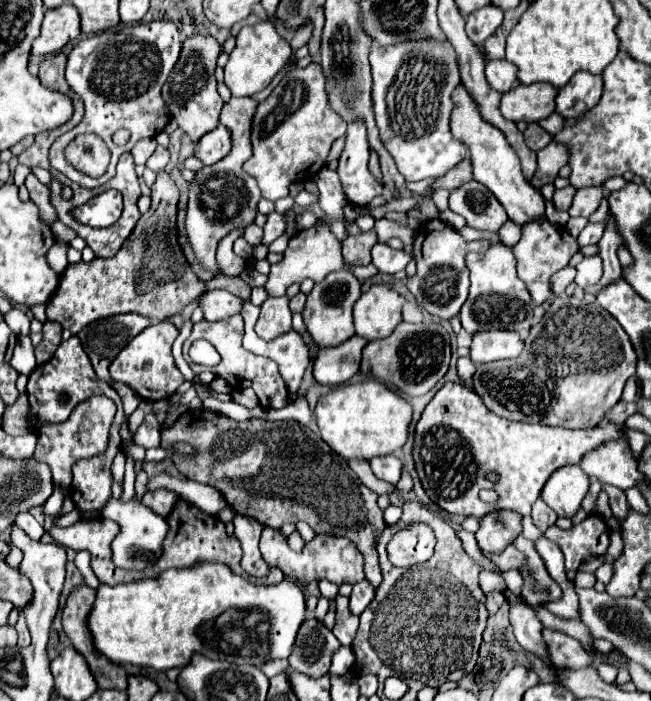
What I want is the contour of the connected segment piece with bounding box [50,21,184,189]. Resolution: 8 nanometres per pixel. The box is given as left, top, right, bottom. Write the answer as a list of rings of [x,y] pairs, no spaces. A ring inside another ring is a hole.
[[[152,21],[152,23],[140,23],[140,25],[124,25],[120,29],[100,33],[98,41],[100,43],[86,57],[74,57],[74,51],[68,57],[66,81],[70,89],[82,99],[84,117],[72,131],[60,135],[50,147],[50,165],[58,173],[66,175],[70,181],[88,189],[108,183],[116,175],[116,163],[122,153],[130,151],[134,143],[140,139],[156,137],[168,125],[170,113],[168,113],[168,105],[160,95],[160,89],[166,83],[172,67],[180,57],[184,39],[172,21]],[[118,129],[130,131],[130,139],[126,145],[116,145],[112,141],[112,135]],[[78,133],[96,133],[106,141],[112,153],[112,161],[108,165],[108,171],[102,177],[92,179],[64,159],[64,147]]]

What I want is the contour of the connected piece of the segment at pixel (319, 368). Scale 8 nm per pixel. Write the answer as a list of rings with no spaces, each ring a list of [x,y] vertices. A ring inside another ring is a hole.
[[[354,335],[344,345],[332,349],[320,349],[314,361],[314,379],[320,385],[338,387],[344,385],[360,367],[360,355],[368,341]]]

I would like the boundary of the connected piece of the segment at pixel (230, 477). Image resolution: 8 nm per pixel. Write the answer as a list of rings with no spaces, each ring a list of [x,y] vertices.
[[[206,409],[188,411],[176,419],[172,427],[161,432],[160,445],[166,449],[174,447],[178,442],[190,443],[194,447],[192,457],[184,457],[174,453],[172,461],[176,469],[198,483],[212,485],[218,489],[228,501],[236,501],[236,513],[252,517],[260,521],[266,527],[282,527],[284,523],[296,523],[306,521],[314,533],[326,533],[336,537],[350,539],[358,551],[364,555],[364,573],[366,579],[378,587],[382,581],[380,565],[378,565],[378,553],[376,553],[376,541],[380,533],[384,531],[386,523],[382,517],[382,511],[376,505],[378,495],[370,491],[358,475],[350,469],[348,461],[334,453],[322,437],[318,437],[314,431],[310,431],[306,425],[302,427],[296,421],[264,421],[264,419],[250,419],[244,423],[236,423],[228,419],[222,413],[212,413]]]

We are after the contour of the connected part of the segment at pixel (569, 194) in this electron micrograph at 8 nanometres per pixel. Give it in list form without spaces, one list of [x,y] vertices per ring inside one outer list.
[[[568,185],[568,187],[564,187],[564,189],[556,189],[552,201],[554,201],[554,205],[556,205],[558,209],[568,211],[570,205],[572,205],[574,195],[576,195],[576,187],[574,187],[574,185]]]

